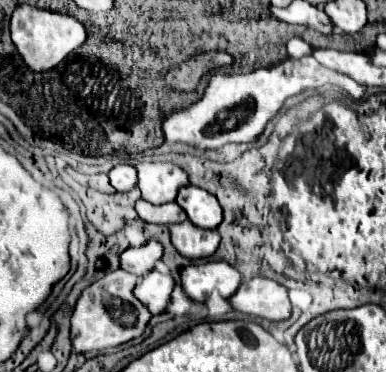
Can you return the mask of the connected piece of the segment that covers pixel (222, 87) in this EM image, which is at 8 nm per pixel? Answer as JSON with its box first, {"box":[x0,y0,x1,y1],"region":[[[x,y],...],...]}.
{"box":[164,56,366,150],"region":[[[306,56],[300,60],[288,58],[270,68],[254,70],[252,74],[210,74],[208,88],[204,98],[194,106],[174,112],[164,120],[164,136],[166,142],[182,142],[200,150],[218,150],[226,144],[248,144],[256,142],[264,132],[266,124],[274,118],[272,104],[284,104],[290,96],[296,96],[304,90],[314,90],[324,84],[334,84],[344,88],[354,100],[360,100],[366,92],[364,84],[354,82],[350,76],[334,72],[322,66],[314,56]]]}

